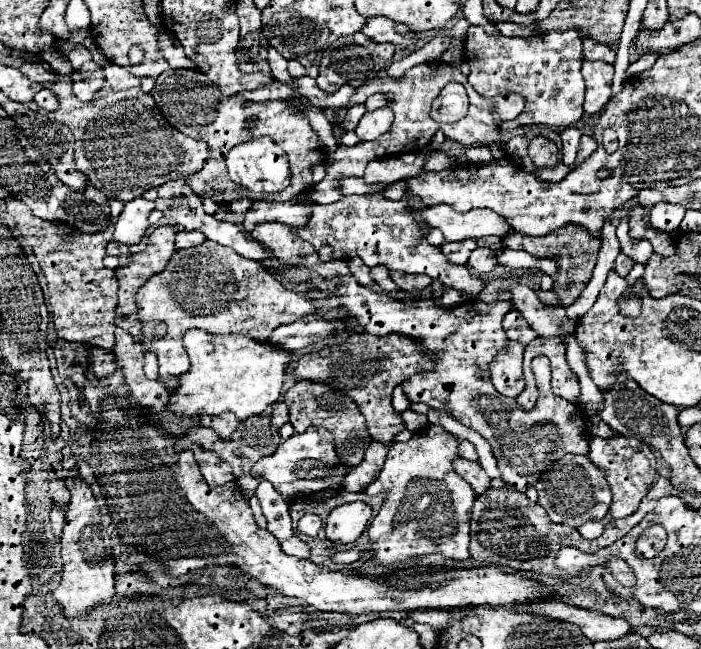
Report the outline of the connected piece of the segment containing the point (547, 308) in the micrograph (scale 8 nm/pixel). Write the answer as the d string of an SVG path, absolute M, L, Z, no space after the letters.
M491 279L485 283L485 289L483 293L479 293L479 299L485 303L493 303L503 291L511 291L511 301L515 309L525 317L525 321L541 339L557 337L565 341L569 337L569 329L575 327L575 321L565 315L565 309L541 303L533 289L529 289L519 279Z

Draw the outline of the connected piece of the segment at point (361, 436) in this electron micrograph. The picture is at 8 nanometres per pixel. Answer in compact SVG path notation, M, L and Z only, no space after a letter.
M299 381L283 395L283 401L289 407L289 423L295 427L297 433L303 433L309 425L325 427L333 433L335 451L339 455L339 461L347 465L347 469L355 469L363 461L363 455L371 443L371 435L365 427L365 417L361 415L353 399L341 395L331 387L323 387L311 381Z

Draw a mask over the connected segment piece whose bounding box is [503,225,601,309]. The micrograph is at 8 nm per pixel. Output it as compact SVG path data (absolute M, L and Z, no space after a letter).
M565 225L565 227L555 229L555 231L551 231L543 237L531 237L531 235L523 235L523 233L509 233L503 239L503 245L509 247L509 249L523 249L523 251L535 255L535 257L545 257L545 255L557 257L555 259L557 277L555 277L555 283L553 283L553 293L559 299L559 305L567 309L569 305L573 305L579 299L579 295L587 287L587 283L591 279L591 273L593 273L593 267L595 267L595 261L597 261L601 241L597 237L593 237L591 233L587 233L579 225Z

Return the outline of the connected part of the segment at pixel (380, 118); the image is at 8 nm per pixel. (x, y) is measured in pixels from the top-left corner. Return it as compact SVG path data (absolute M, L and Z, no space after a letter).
M389 107L383 109L375 109L375 111L367 111L361 121L355 127L355 133L361 141L371 141L377 139L379 135L383 135L393 123L393 111Z

